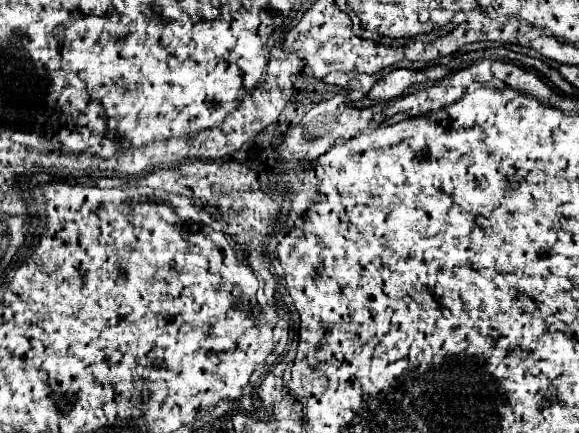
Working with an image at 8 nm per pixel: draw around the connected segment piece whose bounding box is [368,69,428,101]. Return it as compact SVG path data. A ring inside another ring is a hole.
M394 69L382 77L382 83L376 85L376 89L368 93L368 97L374 101L392 101L392 99L400 97L408 87L420 85L424 81L428 81L428 75L424 71Z

